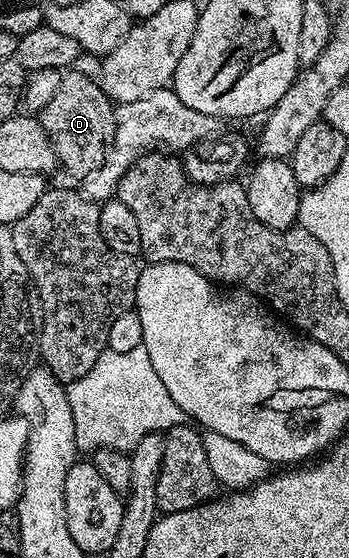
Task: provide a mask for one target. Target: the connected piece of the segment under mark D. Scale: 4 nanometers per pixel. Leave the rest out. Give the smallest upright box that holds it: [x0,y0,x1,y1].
[38,70,116,181]

